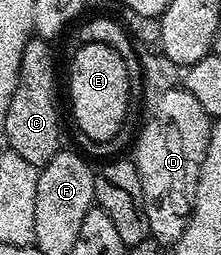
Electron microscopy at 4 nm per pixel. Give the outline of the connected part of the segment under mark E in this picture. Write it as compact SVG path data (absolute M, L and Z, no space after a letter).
M86 41L76 47L69 65L69 105L73 108L73 121L87 140L109 141L124 127L129 113L127 67L119 59L119 51L107 47L107 43Z

